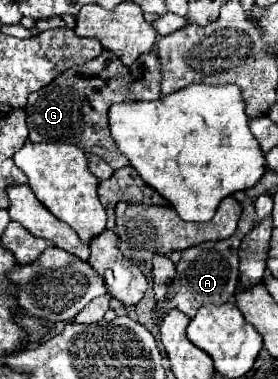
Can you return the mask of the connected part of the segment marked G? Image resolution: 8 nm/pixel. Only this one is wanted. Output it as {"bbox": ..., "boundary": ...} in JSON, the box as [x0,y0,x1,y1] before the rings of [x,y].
{"bbox":[26,50,160,170],"boundary":[[[104,50],[98,58],[74,66],[58,76],[50,86],[32,92],[28,96],[26,122],[32,142],[68,142],[78,146],[86,154],[98,154],[114,170],[128,166],[128,158],[118,150],[110,128],[108,110],[116,102],[132,100],[158,100],[160,94],[160,62],[158,56],[148,52],[140,56],[132,66],[122,66],[122,62]]]}

